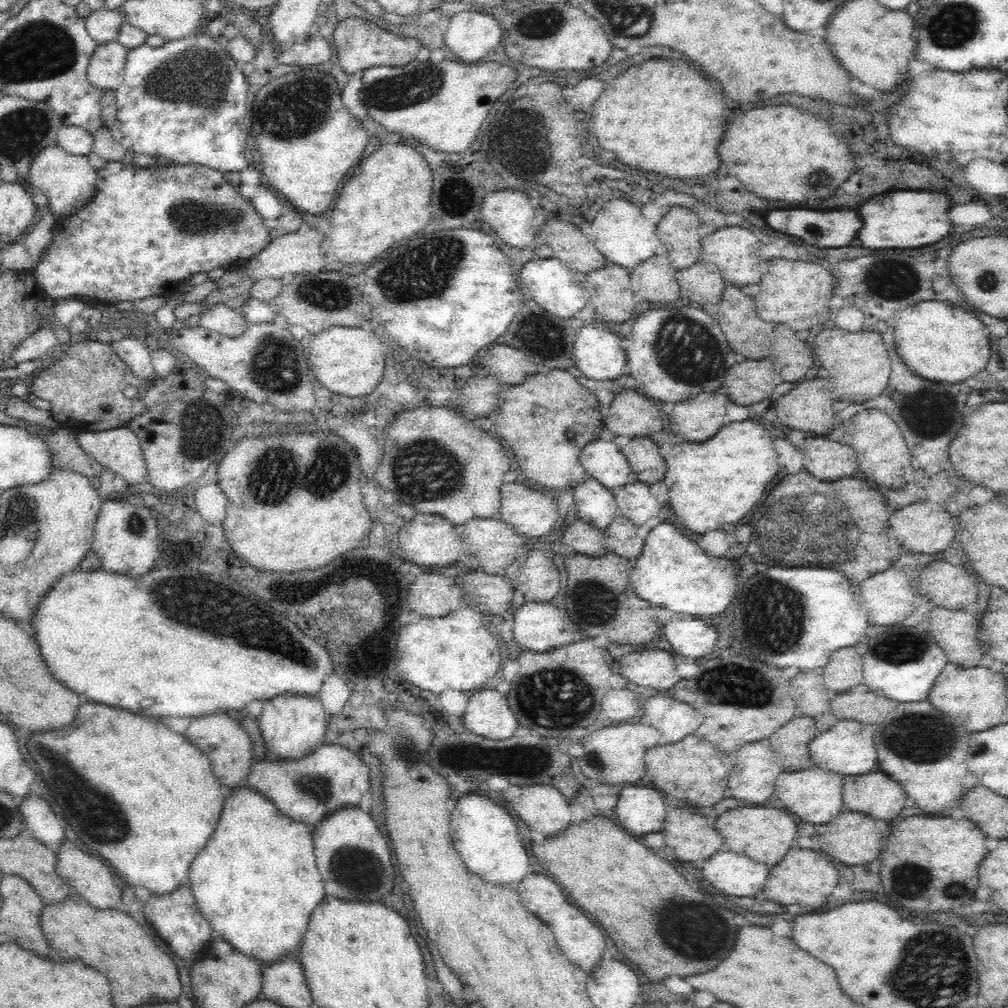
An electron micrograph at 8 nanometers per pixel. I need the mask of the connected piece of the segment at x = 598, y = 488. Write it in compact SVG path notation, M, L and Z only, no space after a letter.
M594 478L574 485L574 500L579 519L598 529L608 528L621 515L612 491Z

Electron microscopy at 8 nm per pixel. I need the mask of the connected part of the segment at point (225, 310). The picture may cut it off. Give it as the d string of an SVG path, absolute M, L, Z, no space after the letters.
M212 304L199 314L200 326L226 336L240 336L246 328L246 320L238 309Z

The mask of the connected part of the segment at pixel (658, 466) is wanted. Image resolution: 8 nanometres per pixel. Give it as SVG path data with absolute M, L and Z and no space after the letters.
M638 436L631 439L621 452L636 480L651 485L662 482L667 471L665 458L660 456L659 450L653 436Z

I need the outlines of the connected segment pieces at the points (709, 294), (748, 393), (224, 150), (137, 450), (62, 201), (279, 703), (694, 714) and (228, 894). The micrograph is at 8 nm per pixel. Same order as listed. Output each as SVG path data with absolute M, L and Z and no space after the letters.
M699 260L697 264L675 271L680 287L680 299L712 304L714 308L721 301L726 282L720 269L714 264Z
M745 358L733 364L726 372L727 395L734 404L748 406L754 402L764 402L772 396L778 382L774 382L776 371L773 362L764 359Z
M193 33L191 36L179 40L167 41L160 48L152 48L152 46L142 44L138 48L130 49L128 54L123 83L115 90L116 102L118 104L117 118L109 129L114 138L126 150L132 151L135 154L150 155L162 161L173 161L177 164L200 164L224 173L240 172L250 162L250 159L247 159L244 153L246 152L246 144L248 144L248 135L250 134L250 130L246 126L246 92L248 90L247 79L244 77L244 73L242 73L242 64L232 59L226 53L226 48L223 48L218 40L210 38L210 36Z
M127 425L100 432L78 433L77 443L104 469L122 476L132 489L147 478L139 438Z
M57 144L47 146L36 152L29 168L28 185L39 188L47 196L47 208L58 221L61 217L70 216L88 204L96 194L97 169L88 163L88 157L66 152Z
M292 694L274 696L263 701L263 710L258 720L267 750L266 758L273 760L298 761L309 756L310 752L314 752L323 744L327 728L326 712L318 696L314 698Z
M652 696L640 708L646 724L660 731L660 744L674 744L702 724L703 716L695 708L668 696Z
M246 785L229 789L220 820L210 840L204 850L196 854L188 870L195 903L214 934L227 941L236 951L262 964L274 963L289 952L301 961L299 951L308 931L308 920L314 908L326 896L315 859L312 832L313 826L296 822L282 814L261 792Z

